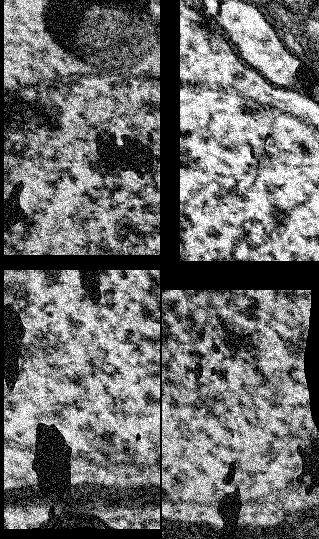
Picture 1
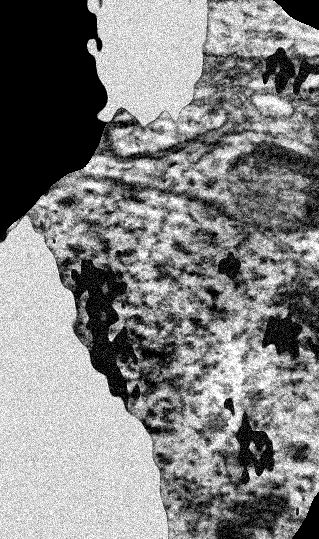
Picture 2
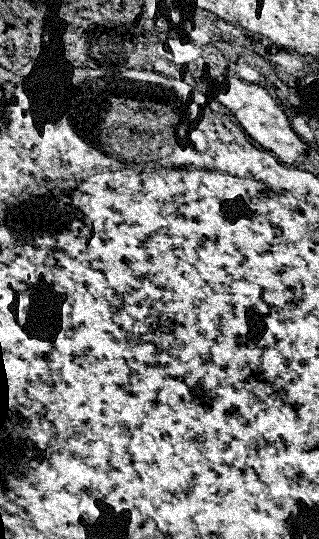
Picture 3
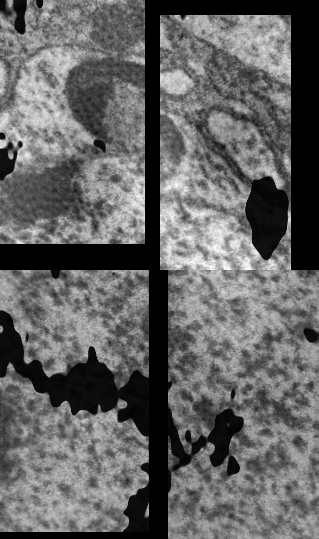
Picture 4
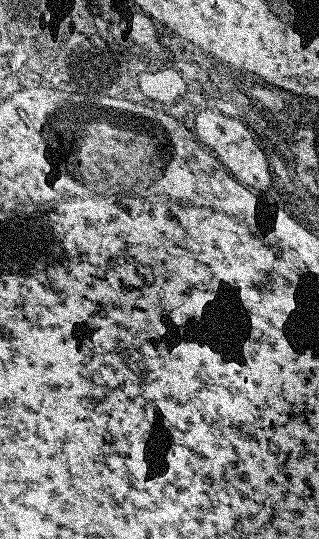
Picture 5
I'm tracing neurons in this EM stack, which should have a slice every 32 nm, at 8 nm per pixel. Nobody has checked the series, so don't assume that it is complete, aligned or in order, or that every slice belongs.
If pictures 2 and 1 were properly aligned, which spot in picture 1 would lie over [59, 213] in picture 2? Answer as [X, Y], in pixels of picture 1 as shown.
[304, 164]

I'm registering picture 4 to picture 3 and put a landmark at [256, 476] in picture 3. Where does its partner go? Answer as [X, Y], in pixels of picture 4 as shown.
[255, 497]

